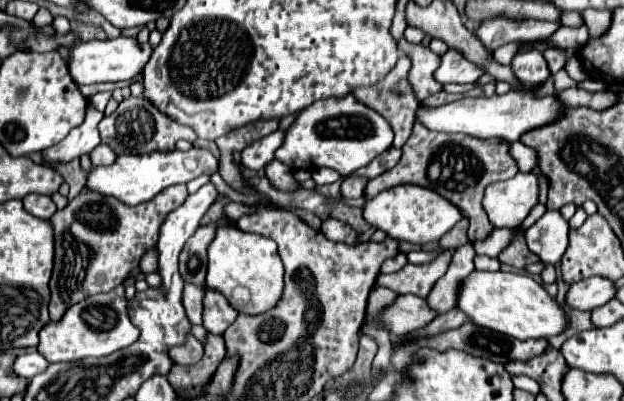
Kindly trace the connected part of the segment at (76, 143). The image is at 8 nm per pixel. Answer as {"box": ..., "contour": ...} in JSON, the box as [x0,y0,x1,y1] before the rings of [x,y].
{"box":[44,103,104,161],"contour":[[[90,103],[86,107],[84,123],[78,129],[70,131],[70,135],[66,135],[66,139],[62,139],[62,143],[46,149],[44,157],[48,161],[72,161],[74,157],[90,153],[94,147],[100,145],[98,123],[102,121],[102,117],[104,117],[104,113],[96,111],[94,105]]]}

